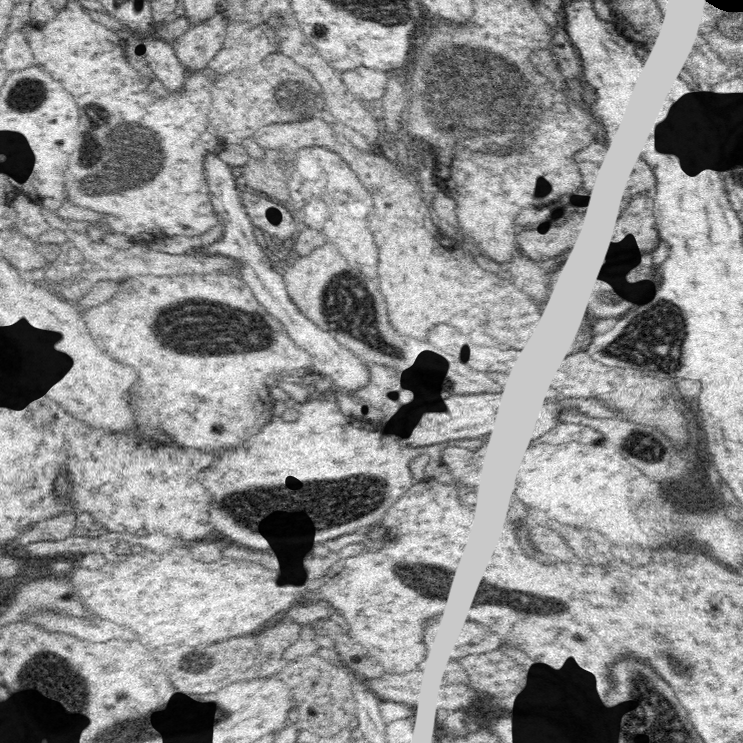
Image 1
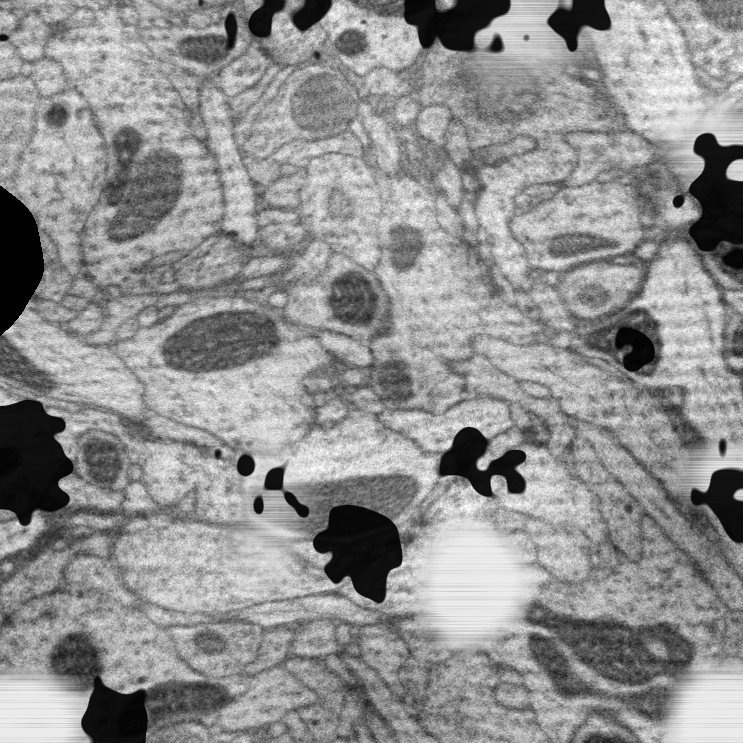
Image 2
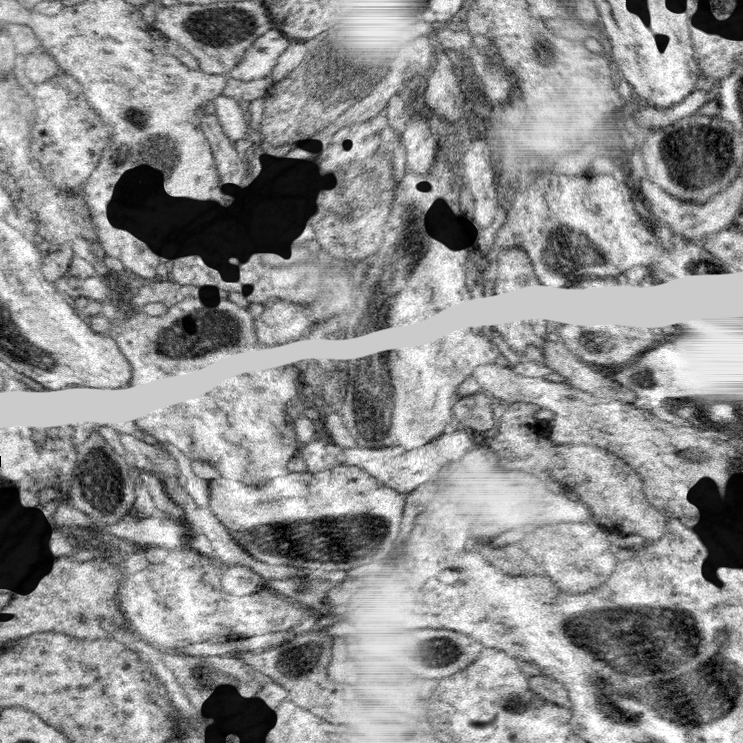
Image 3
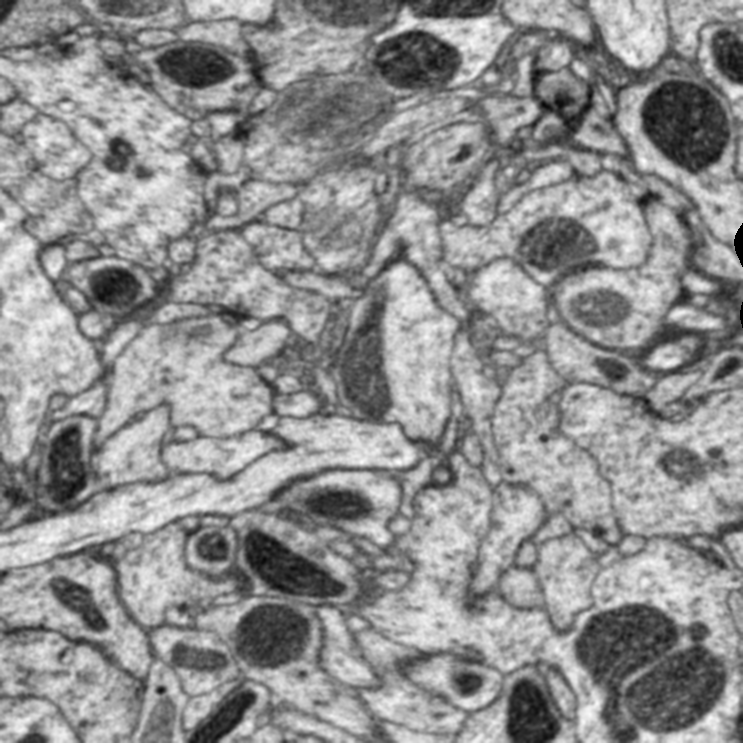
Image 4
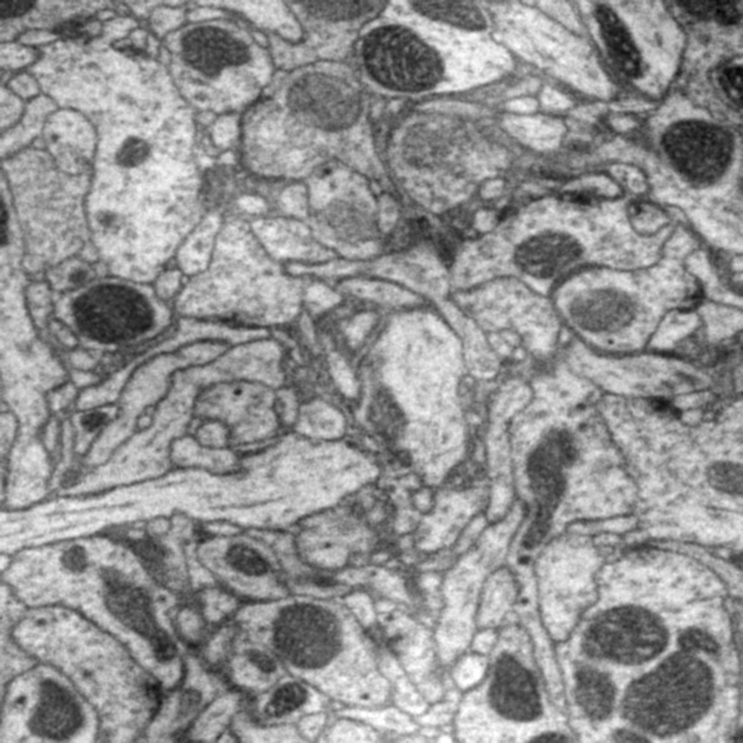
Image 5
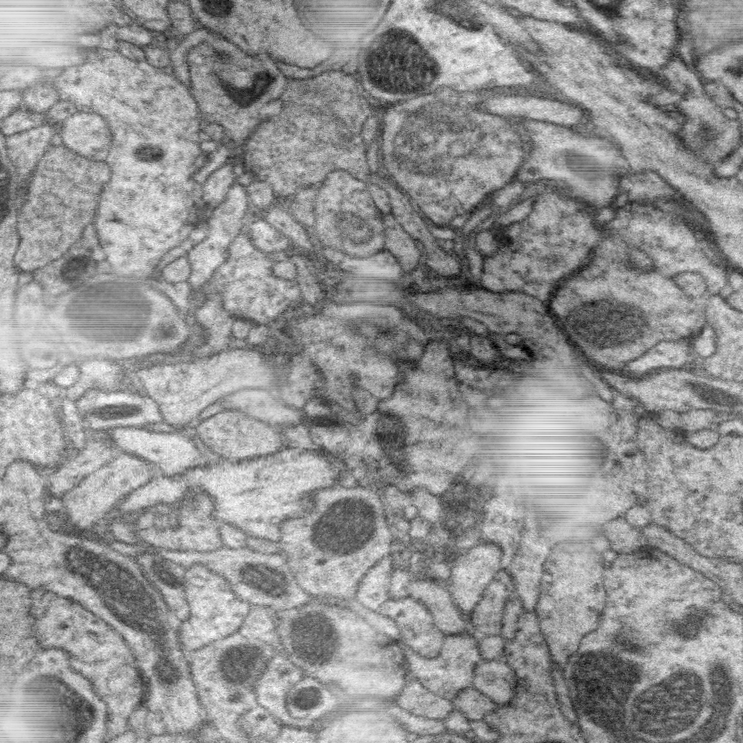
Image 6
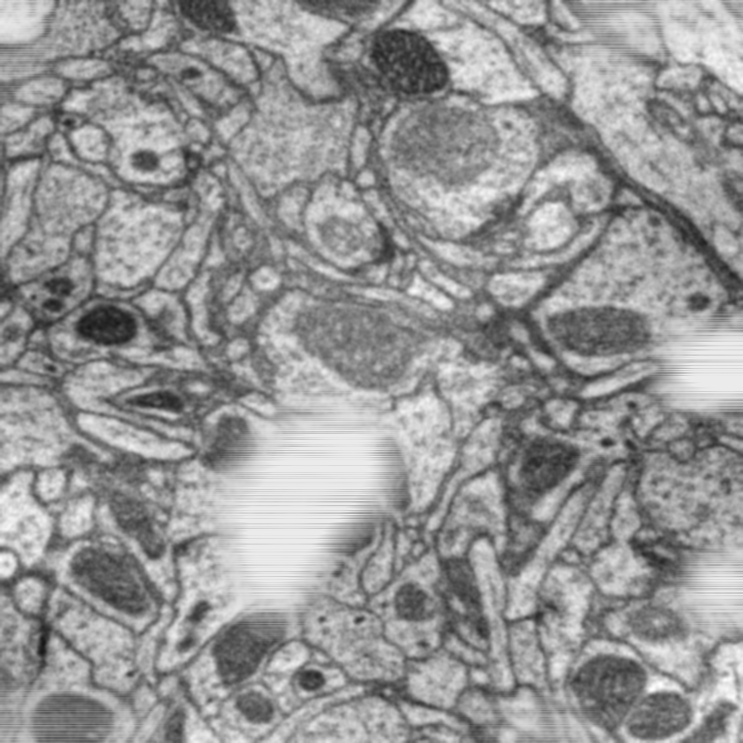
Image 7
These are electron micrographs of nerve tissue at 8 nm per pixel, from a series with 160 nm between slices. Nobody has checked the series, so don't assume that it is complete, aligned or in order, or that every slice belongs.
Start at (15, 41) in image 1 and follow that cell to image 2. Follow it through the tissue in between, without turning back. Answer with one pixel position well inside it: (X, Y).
(50, 76)

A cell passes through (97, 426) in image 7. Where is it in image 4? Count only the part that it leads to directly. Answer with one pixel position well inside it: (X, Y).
(228, 458)

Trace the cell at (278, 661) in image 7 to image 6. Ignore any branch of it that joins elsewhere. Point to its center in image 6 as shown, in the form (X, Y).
(279, 676)

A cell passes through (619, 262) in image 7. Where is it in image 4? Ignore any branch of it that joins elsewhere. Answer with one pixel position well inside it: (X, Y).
(622, 311)

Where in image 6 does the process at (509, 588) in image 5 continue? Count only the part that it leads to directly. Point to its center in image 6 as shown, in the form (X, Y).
(487, 619)

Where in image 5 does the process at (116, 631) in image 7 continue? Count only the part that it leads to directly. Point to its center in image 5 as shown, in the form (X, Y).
(98, 664)

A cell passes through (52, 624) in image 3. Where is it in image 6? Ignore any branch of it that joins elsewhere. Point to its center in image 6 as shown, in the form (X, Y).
(110, 586)

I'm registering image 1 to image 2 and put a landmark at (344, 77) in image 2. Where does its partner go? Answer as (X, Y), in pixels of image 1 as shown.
(323, 76)

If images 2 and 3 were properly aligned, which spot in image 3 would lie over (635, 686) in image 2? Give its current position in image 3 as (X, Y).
(679, 676)

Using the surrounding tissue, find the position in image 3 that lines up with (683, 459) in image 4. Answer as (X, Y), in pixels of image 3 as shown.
(712, 456)

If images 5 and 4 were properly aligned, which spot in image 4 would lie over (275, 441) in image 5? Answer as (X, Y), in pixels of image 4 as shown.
(260, 428)

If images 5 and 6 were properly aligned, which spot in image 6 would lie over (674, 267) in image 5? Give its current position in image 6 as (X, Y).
(679, 275)

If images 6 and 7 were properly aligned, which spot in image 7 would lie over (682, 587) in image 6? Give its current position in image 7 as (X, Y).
(673, 584)

